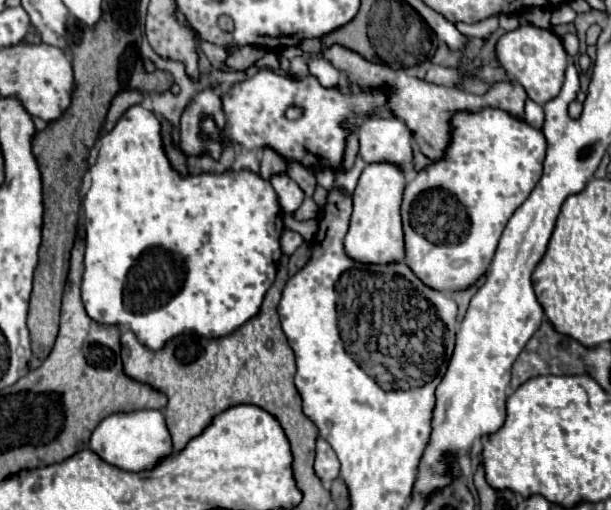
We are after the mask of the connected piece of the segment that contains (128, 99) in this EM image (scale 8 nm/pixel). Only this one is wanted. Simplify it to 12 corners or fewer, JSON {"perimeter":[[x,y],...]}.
{"perimeter":[[123,91],[113,99],[105,127],[111,129],[127,107],[139,103],[143,93]]}

